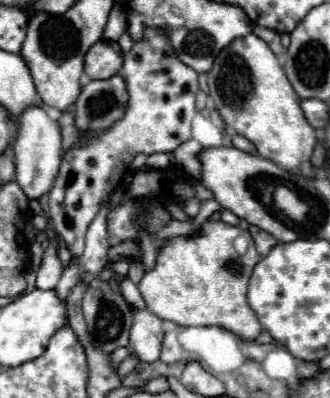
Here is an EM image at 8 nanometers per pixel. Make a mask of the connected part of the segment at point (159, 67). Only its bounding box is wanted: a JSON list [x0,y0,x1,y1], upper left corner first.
[49,28,197,260]

